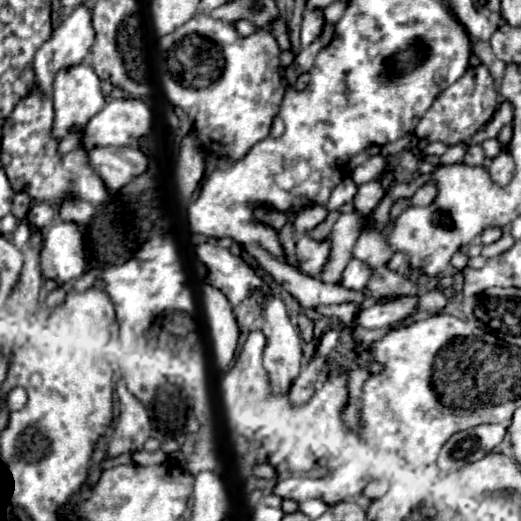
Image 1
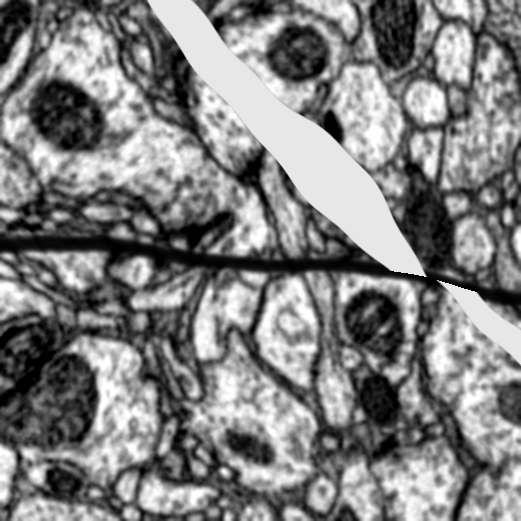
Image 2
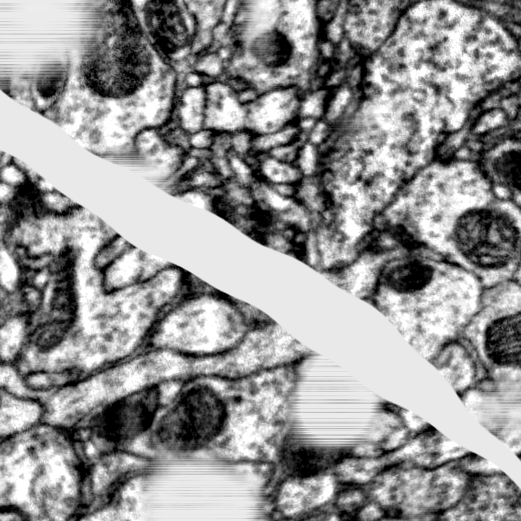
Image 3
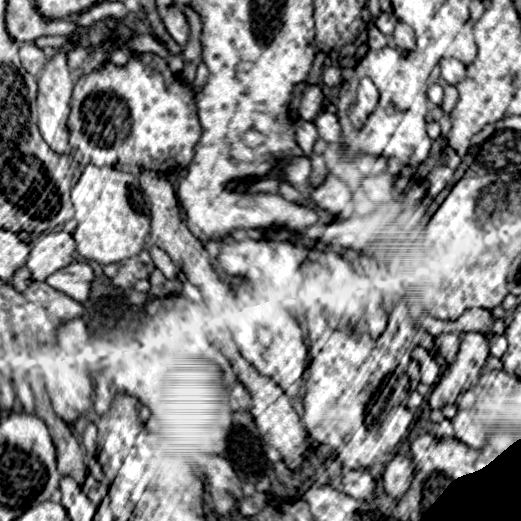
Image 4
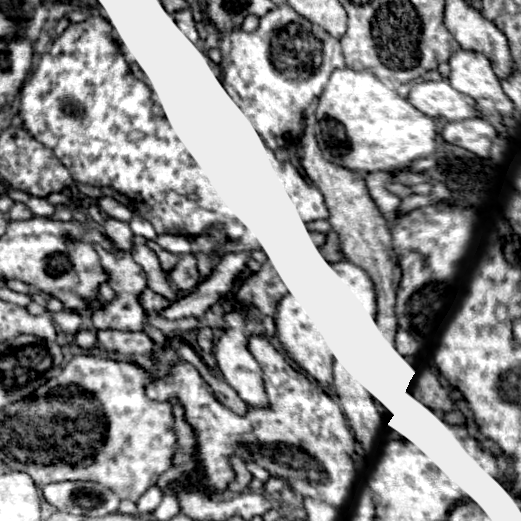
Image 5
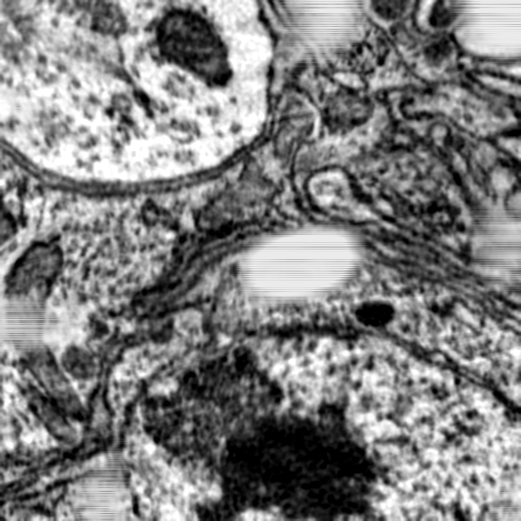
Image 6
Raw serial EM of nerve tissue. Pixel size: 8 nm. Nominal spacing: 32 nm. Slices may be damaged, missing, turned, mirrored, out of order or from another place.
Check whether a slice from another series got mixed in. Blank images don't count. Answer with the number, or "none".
6

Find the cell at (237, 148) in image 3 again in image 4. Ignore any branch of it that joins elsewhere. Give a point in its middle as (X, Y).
(379, 190)

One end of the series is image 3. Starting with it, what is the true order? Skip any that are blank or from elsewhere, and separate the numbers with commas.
3, 5, 1, 4, 2

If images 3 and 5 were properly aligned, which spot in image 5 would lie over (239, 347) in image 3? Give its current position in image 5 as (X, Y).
(366, 266)

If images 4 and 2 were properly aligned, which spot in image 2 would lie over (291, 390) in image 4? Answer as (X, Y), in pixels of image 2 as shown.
(304, 379)

